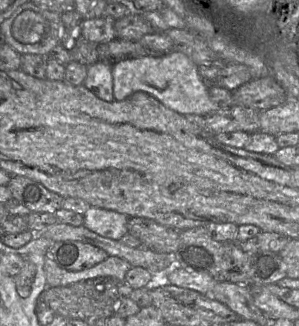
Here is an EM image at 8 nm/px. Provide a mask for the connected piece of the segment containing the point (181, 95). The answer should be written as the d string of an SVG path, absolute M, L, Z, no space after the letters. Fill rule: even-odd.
M171 51L161 56L144 56L127 58L112 66L114 100L122 101L135 92L145 92L156 98L167 108L181 115L206 115L216 111L216 106L209 97L209 88L202 81L198 65L187 55L179 51Z

